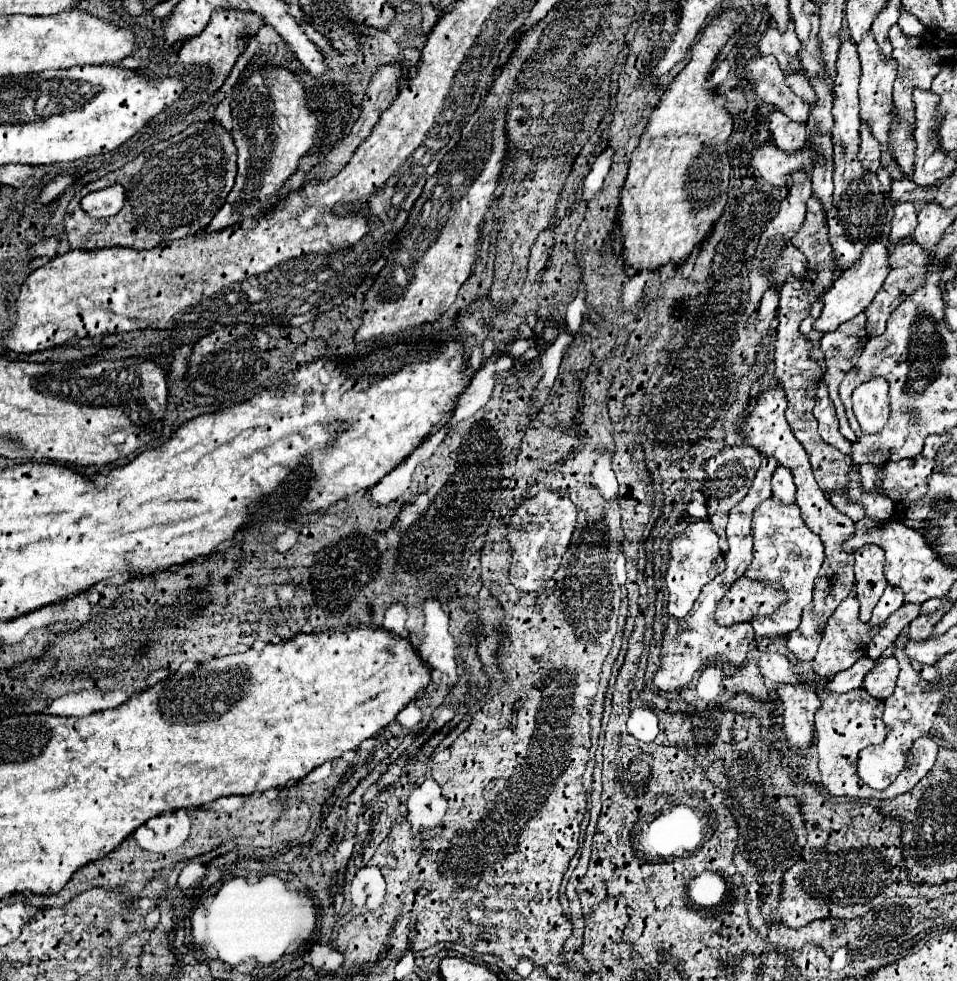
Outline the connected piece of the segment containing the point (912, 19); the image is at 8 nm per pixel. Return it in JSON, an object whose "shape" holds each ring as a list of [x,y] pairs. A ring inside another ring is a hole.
{"shape":[[[904,8],[901,9],[897,24],[904,34],[914,37],[923,37],[927,31],[927,28],[920,23],[918,18],[908,13]]]}

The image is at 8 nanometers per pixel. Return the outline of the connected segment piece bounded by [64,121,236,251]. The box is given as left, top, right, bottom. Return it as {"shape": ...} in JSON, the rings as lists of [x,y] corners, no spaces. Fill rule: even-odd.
{"shape":[[[216,121],[196,123],[196,125],[184,129],[182,133],[144,149],[138,157],[134,157],[122,169],[82,187],[82,191],[76,193],[74,199],[70,201],[66,215],[64,215],[68,243],[72,249],[86,249],[86,251],[114,247],[114,245],[132,247],[132,249],[152,249],[158,243],[168,241],[168,239],[182,239],[186,235],[194,235],[194,233],[202,231],[212,221],[216,211],[222,207],[222,203],[226,201],[226,195],[230,193],[230,189],[234,185],[234,177],[236,177],[236,147],[234,147],[232,137]],[[114,183],[120,183],[126,189],[124,207],[114,217],[96,219],[96,217],[86,215],[84,209],[80,207],[80,201],[86,195],[86,191],[106,189]]]}

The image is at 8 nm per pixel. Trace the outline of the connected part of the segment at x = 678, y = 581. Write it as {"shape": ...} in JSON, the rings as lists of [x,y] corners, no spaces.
{"shape":[[[694,521],[688,525],[686,533],[676,535],[670,541],[670,563],[668,563],[668,573],[666,573],[666,583],[668,583],[668,613],[676,619],[682,619],[688,615],[690,607],[698,599],[698,593],[702,587],[712,581],[718,573],[722,573],[726,567],[724,555],[718,547],[718,535],[710,527],[708,521]]]}

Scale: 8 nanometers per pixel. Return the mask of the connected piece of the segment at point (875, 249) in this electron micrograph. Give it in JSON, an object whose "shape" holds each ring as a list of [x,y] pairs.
{"shape":[[[870,243],[870,247],[866,247],[866,251],[862,253],[862,257],[858,259],[858,263],[852,263],[832,285],[832,289],[826,293],[826,305],[822,309],[820,319],[814,323],[816,331],[822,333],[830,333],[836,331],[844,321],[856,317],[858,313],[862,313],[870,301],[874,301],[876,293],[880,291],[884,279],[888,277],[890,263],[888,263],[888,251],[884,243]]]}

